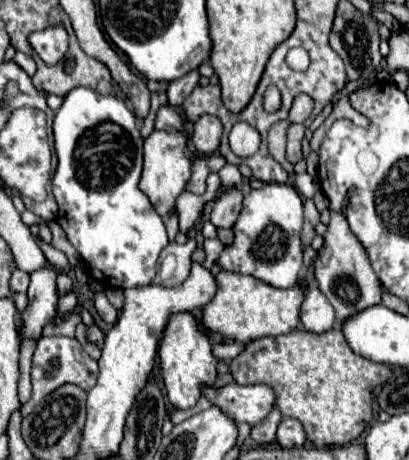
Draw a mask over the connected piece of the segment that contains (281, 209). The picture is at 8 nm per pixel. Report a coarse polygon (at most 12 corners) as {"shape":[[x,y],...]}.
{"shape":[[266,183],[244,197],[222,271],[278,289],[302,269],[302,199]]}

